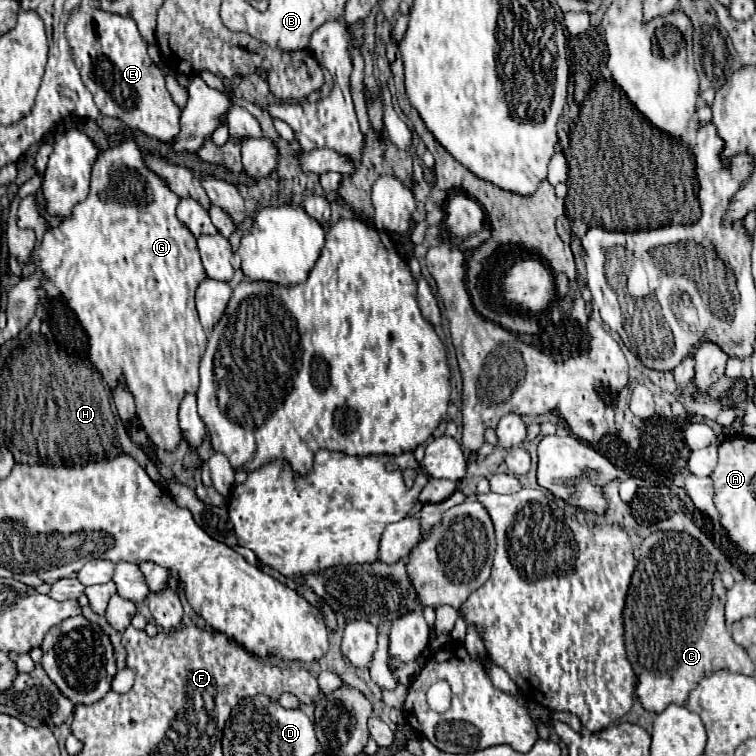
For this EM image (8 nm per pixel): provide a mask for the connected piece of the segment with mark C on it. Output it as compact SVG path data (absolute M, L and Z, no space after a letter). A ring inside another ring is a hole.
M657 531L639 547L637 567L625 599L623 625L627 659L637 681L635 693L647 711L661 713L669 703L685 705L699 681L719 669L755 677L753 661L727 631L723 617L725 587L719 573L715 587L715 571L709 551L687 533Z

